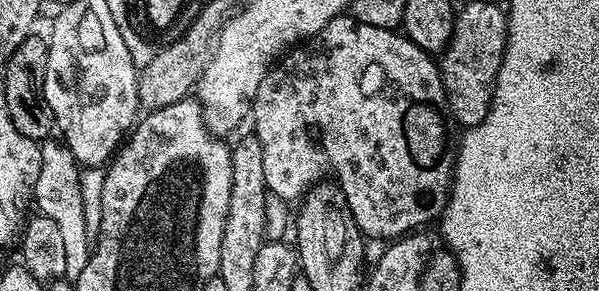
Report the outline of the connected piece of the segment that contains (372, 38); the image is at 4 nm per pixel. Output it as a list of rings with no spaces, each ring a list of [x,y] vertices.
[[[352,16],[333,18],[313,38],[295,45],[281,61],[266,71],[264,80],[260,80],[260,88],[256,88],[252,107],[252,122],[254,118],[252,133],[260,140],[260,148],[264,148],[264,180],[267,191],[275,198],[283,198],[287,204],[294,204],[303,194],[310,191],[315,182],[329,176],[344,192],[348,200],[348,208],[356,224],[362,229],[363,235],[370,240],[373,238],[399,239],[403,235],[424,227],[422,225],[425,222],[430,222],[433,218],[435,221],[445,210],[446,202],[450,199],[450,183],[454,177],[454,161],[458,159],[459,139],[456,137],[454,113],[450,111],[448,96],[444,92],[442,71],[439,63],[435,59],[433,62],[430,58],[433,57],[406,37],[405,33],[376,28],[372,24],[360,24]]]

